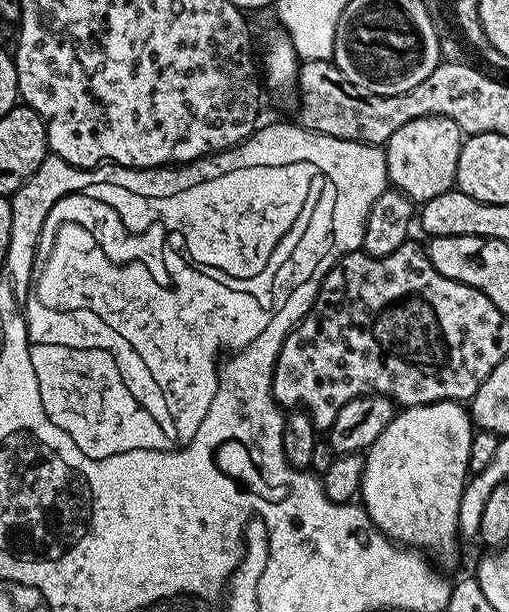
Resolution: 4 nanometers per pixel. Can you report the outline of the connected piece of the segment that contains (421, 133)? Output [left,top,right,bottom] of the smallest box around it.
[384,114,463,204]

